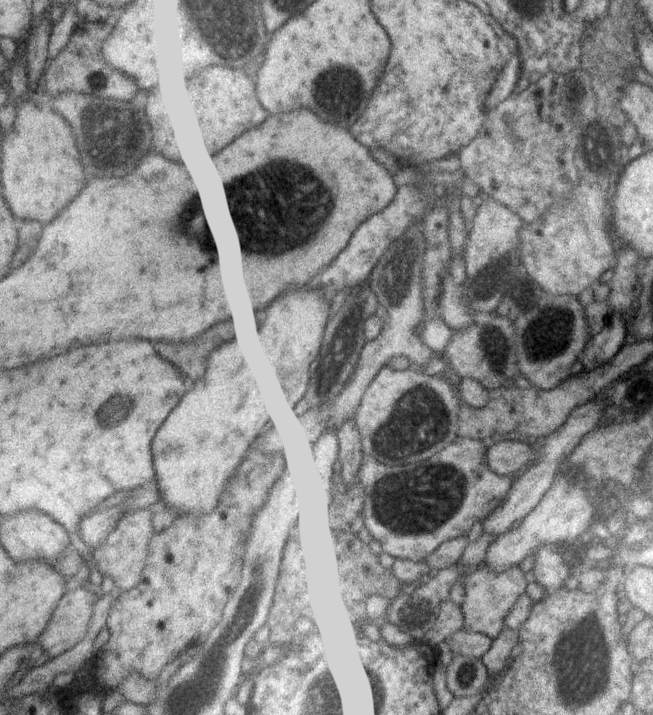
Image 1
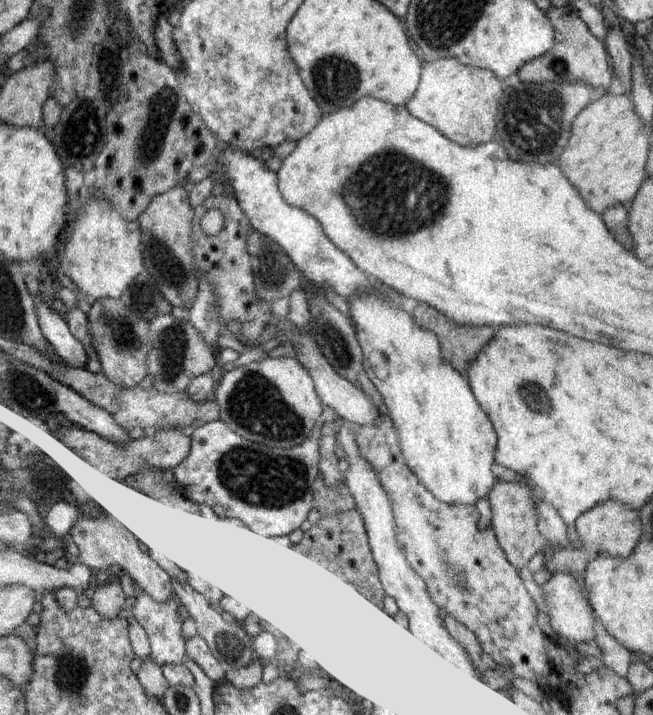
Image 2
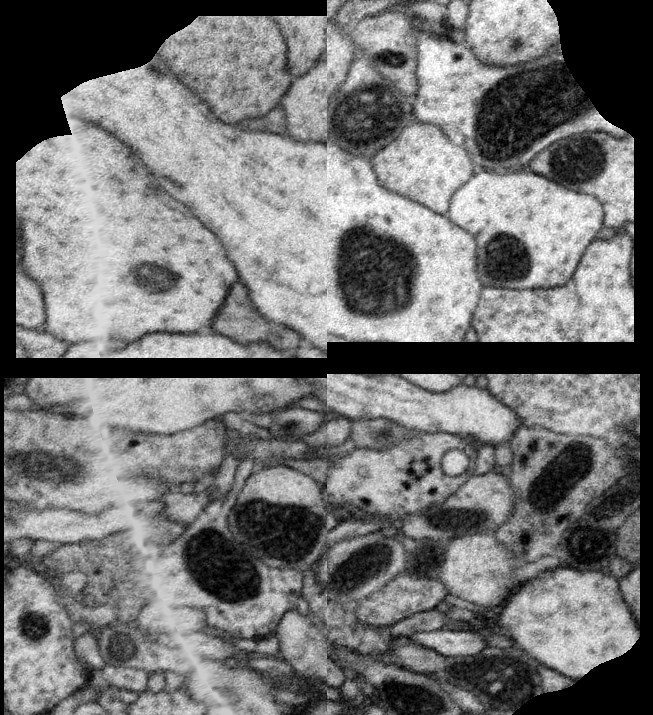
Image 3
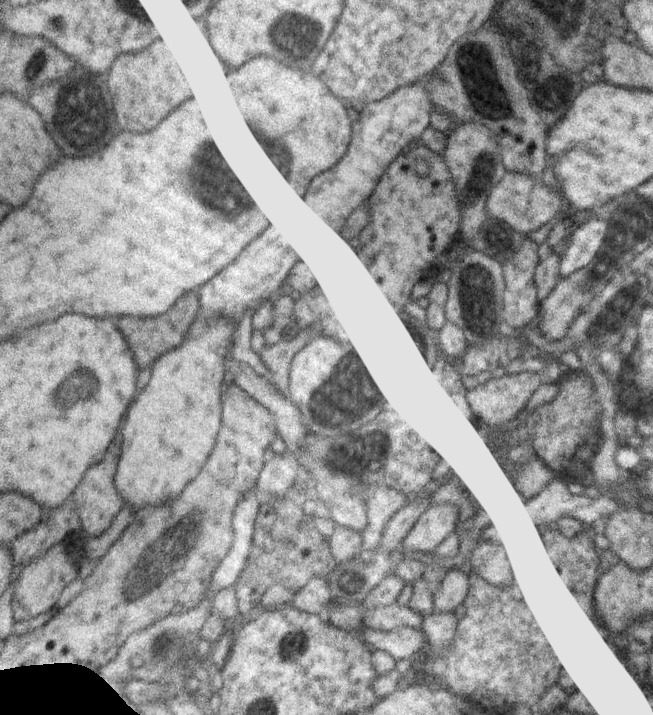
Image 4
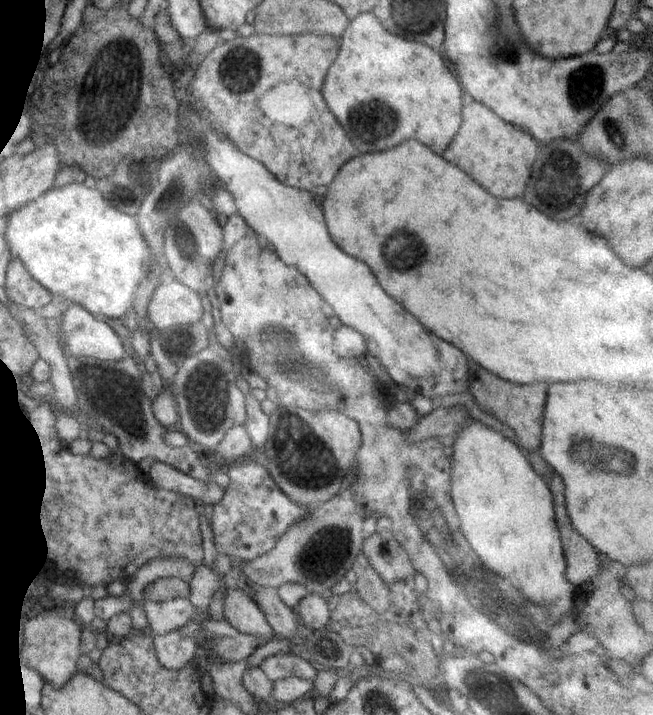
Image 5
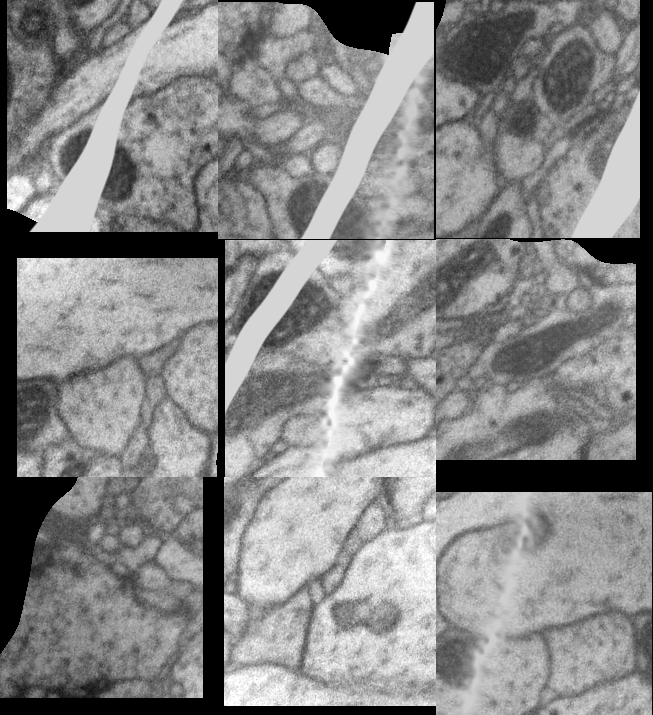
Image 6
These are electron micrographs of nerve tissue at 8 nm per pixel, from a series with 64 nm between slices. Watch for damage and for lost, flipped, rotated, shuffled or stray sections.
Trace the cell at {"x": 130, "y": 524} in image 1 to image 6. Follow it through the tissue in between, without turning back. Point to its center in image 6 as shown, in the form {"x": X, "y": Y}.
{"x": 371, "y": 521}

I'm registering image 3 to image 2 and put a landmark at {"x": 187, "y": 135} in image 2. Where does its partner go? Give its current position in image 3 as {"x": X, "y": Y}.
{"x": 537, "y": 446}

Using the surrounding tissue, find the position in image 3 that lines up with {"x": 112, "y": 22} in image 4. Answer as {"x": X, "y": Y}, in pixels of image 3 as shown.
{"x": 458, "y": 110}

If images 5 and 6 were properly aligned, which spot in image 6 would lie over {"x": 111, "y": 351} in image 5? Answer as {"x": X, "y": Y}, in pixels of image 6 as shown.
{"x": 468, "y": 95}

